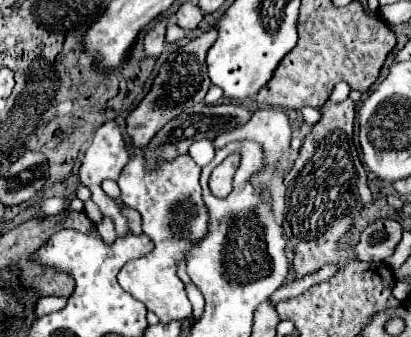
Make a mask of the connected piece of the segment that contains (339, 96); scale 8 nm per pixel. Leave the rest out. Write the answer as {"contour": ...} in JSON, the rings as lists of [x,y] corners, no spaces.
{"contour":[[[338,82],[335,84],[332,93],[330,94],[329,101],[333,104],[343,102],[349,97],[350,91],[351,89],[346,82]]]}

